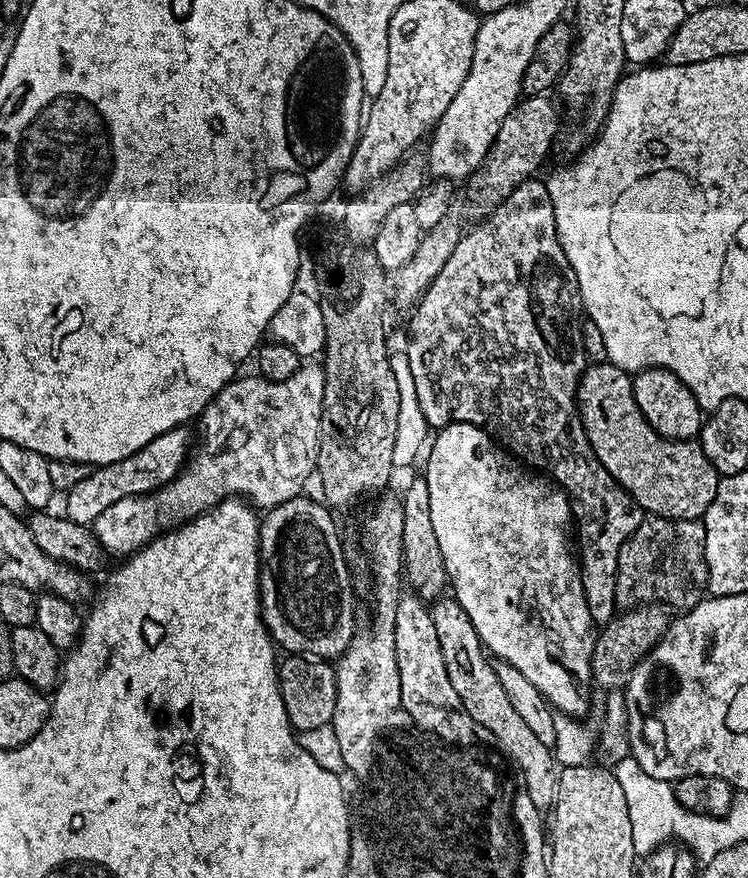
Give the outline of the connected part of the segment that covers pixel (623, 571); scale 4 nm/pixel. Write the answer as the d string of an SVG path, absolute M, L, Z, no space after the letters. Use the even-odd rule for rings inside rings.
M654 515L641 519L634 534L630 534L622 550L618 550L614 586L617 609L631 610L644 604L659 604L669 609L687 610L698 606L707 592L706 530L703 523L700 520L668 520L665 516Z

